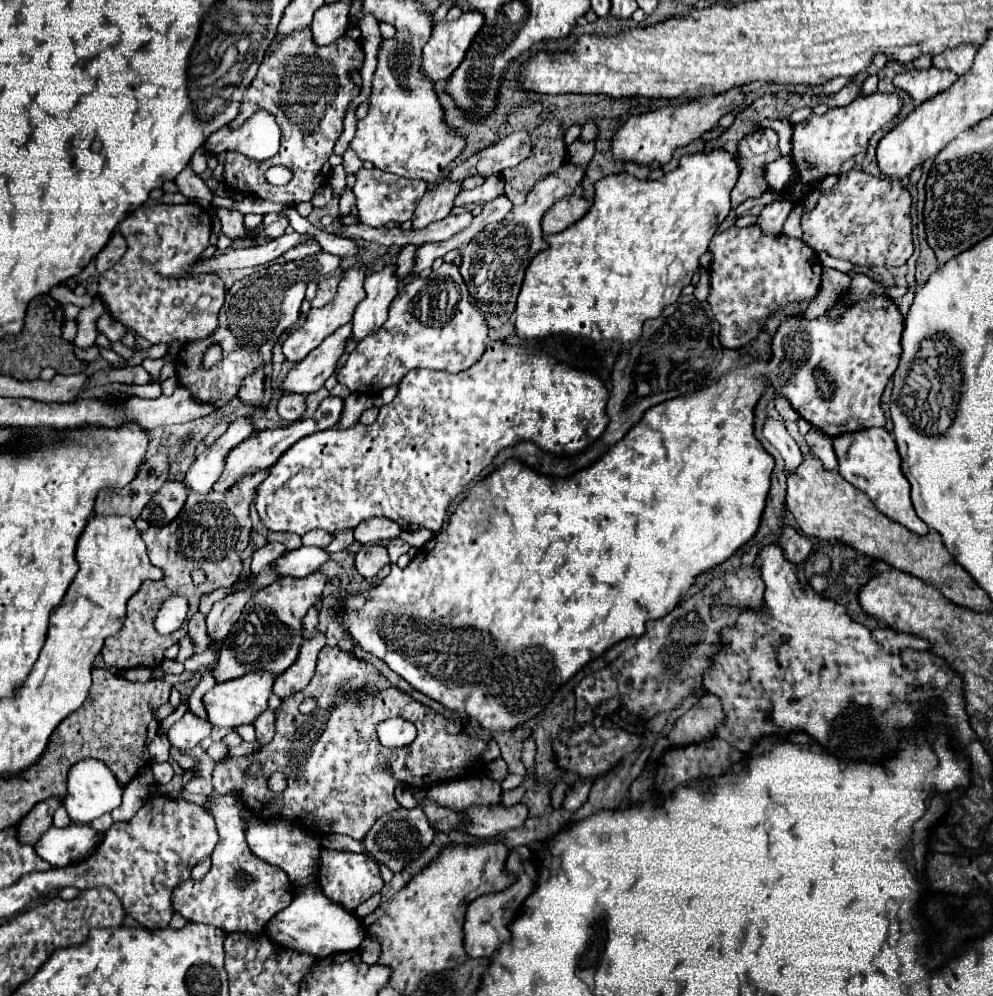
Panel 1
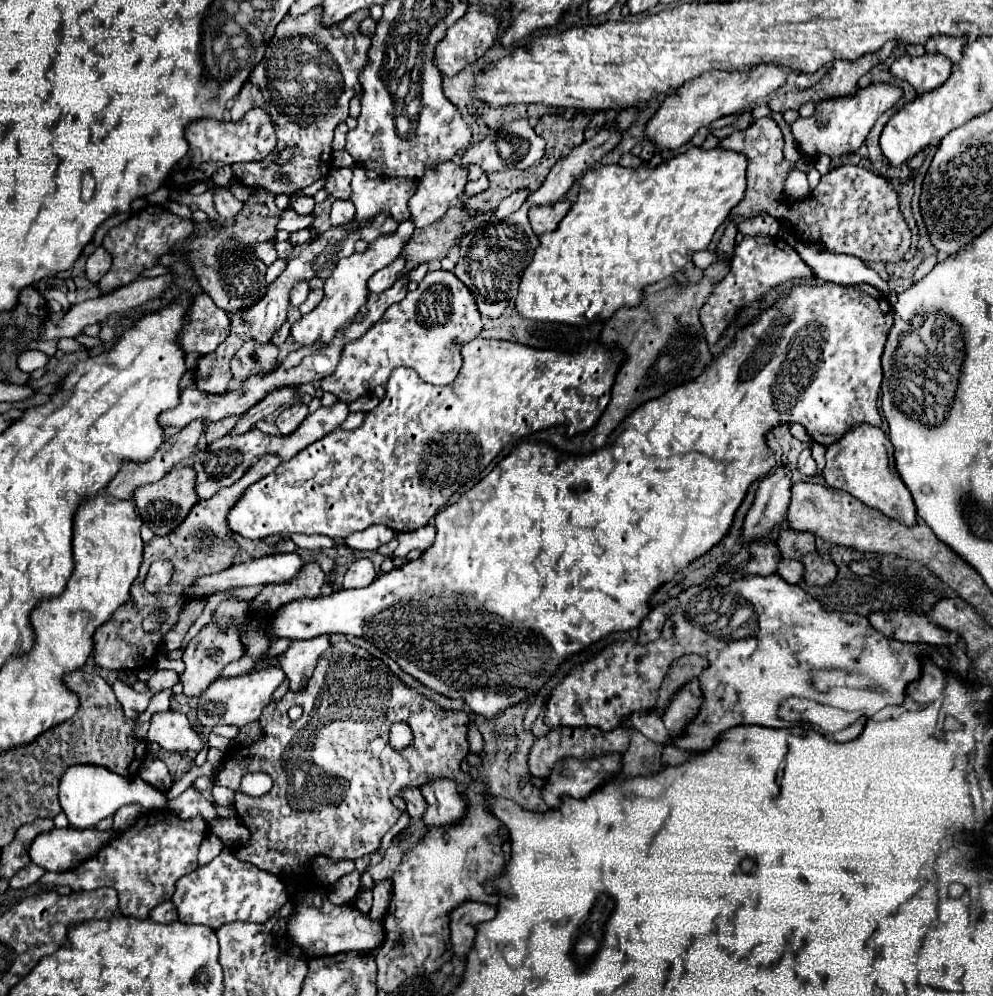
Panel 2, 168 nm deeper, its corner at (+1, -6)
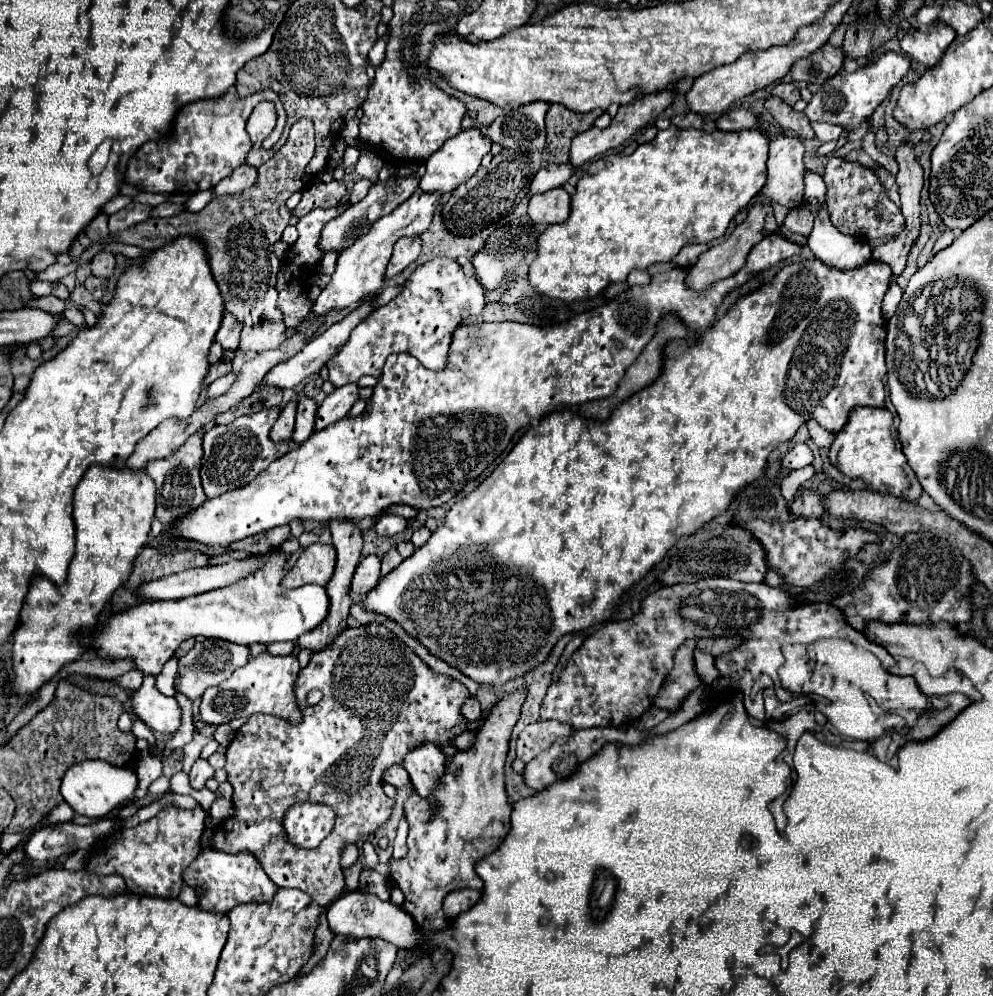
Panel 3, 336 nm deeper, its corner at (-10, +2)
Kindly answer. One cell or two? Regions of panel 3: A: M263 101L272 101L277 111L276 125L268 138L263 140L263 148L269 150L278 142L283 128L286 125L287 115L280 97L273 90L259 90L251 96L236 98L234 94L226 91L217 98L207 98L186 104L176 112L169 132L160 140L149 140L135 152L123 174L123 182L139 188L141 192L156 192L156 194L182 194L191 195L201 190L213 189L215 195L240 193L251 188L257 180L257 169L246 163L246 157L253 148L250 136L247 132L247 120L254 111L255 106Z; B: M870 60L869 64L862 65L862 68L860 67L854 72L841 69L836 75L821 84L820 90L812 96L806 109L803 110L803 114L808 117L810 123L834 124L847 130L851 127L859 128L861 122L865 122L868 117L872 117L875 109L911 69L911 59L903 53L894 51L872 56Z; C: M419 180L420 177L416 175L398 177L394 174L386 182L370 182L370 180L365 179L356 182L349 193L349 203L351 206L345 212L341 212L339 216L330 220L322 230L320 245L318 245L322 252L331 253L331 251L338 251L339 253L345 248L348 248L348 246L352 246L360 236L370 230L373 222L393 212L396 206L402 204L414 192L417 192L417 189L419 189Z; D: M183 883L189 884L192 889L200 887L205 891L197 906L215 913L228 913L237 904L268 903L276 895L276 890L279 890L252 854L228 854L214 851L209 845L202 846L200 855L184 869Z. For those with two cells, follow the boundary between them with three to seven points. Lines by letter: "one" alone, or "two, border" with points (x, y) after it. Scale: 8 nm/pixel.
A: two, border (244, 162), (240, 163), (226, 175), (213, 189)
B: one
C: two, border (373, 182), (367, 194), (360, 201), (351, 205)
D: one

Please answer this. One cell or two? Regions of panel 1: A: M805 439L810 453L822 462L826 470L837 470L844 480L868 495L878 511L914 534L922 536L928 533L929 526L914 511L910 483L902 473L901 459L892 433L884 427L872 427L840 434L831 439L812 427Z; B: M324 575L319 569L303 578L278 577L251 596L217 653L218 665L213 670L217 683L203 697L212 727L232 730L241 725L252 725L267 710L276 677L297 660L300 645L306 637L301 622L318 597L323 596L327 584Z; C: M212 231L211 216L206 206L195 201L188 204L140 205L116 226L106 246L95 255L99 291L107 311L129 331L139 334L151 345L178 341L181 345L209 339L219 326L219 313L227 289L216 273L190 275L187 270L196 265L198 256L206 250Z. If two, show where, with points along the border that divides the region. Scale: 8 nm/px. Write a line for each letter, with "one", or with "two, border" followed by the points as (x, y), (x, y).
A: two, border (833, 439), (831, 444), (834, 456), (837, 459), (837, 469)
B: two, border (277, 676), (272, 672), (264, 670), (250, 671), (239, 677), (217, 682)
C: two, border (115, 233), (118, 232), (123, 237), (126, 245), (125, 251), (112, 265), (98, 274)

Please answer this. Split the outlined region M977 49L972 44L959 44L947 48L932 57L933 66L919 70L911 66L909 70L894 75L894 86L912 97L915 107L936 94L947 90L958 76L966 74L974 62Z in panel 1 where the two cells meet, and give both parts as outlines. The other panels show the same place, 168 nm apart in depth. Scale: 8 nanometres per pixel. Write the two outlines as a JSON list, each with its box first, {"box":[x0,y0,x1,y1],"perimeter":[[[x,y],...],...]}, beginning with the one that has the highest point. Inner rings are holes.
[{"box":[932,44,977,76],"perimeter":[[[959,44],[932,57],[933,66],[953,70],[957,76],[966,74],[974,62],[977,49],[972,44]]]},{"box":[893,66,957,107],"perimeter":[[[911,66],[909,70],[895,74],[893,83],[899,90],[907,92],[915,107],[918,107],[922,102],[950,88],[957,79],[953,70],[940,69],[937,66],[919,70]]]}]

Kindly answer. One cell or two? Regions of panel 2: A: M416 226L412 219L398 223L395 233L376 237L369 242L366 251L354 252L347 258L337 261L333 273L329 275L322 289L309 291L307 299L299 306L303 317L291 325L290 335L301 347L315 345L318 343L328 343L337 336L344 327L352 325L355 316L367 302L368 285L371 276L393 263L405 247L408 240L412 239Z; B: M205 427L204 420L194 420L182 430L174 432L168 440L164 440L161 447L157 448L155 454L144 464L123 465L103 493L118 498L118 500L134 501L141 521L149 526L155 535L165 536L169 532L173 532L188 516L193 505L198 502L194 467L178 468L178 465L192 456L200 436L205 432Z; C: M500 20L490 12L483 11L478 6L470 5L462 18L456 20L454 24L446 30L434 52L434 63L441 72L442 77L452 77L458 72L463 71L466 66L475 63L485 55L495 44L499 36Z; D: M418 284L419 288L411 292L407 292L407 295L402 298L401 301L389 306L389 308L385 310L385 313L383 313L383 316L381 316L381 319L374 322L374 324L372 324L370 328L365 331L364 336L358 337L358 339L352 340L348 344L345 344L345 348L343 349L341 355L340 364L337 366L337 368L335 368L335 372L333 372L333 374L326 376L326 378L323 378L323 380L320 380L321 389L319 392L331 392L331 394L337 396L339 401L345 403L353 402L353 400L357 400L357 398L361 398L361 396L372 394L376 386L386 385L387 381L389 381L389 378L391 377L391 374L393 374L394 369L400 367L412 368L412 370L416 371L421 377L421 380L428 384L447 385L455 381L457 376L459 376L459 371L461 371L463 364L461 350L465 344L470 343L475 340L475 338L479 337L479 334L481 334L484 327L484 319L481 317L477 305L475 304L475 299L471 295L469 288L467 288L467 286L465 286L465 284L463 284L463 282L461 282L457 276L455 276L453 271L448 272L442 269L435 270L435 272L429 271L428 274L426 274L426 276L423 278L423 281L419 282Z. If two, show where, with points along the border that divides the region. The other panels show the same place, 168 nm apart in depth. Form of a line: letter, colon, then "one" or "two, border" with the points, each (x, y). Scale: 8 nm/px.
A: two, border (322, 289), (323, 296), (320, 302), (304, 315)
B: two, border (177, 468), (171, 469), (158, 480), (140, 487), (134, 493), (134, 500)
C: one
D: one

